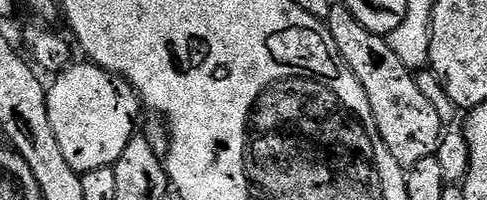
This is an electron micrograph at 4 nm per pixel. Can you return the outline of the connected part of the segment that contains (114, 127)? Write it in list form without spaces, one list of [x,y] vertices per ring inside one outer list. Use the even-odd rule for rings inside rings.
[[[75,62],[64,68],[47,88],[47,109],[49,122],[53,125],[53,135],[61,145],[61,155],[65,157],[65,162],[69,162],[69,166],[73,166],[73,170],[80,174],[115,165],[117,158],[125,154],[125,146],[129,146],[131,137],[136,135],[135,123],[139,120],[139,108],[141,109],[139,93],[122,76],[114,76],[90,62],[82,63]]]

